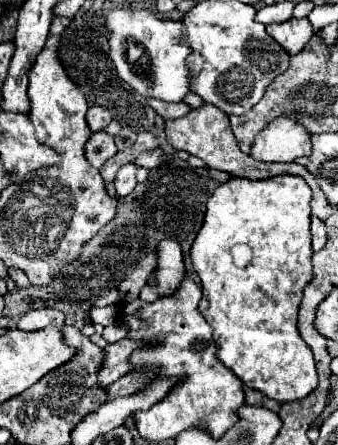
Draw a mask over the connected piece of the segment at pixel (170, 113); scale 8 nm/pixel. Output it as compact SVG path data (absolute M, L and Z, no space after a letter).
M149 98L147 100L149 102L149 106L151 108L155 108L157 112L159 112L159 116L163 116L165 120L175 120L175 118L181 118L183 114L189 114L193 108L189 106L189 104L185 104L185 102L179 102L179 104L167 104L167 102L159 102L159 100L155 100L155 98Z

